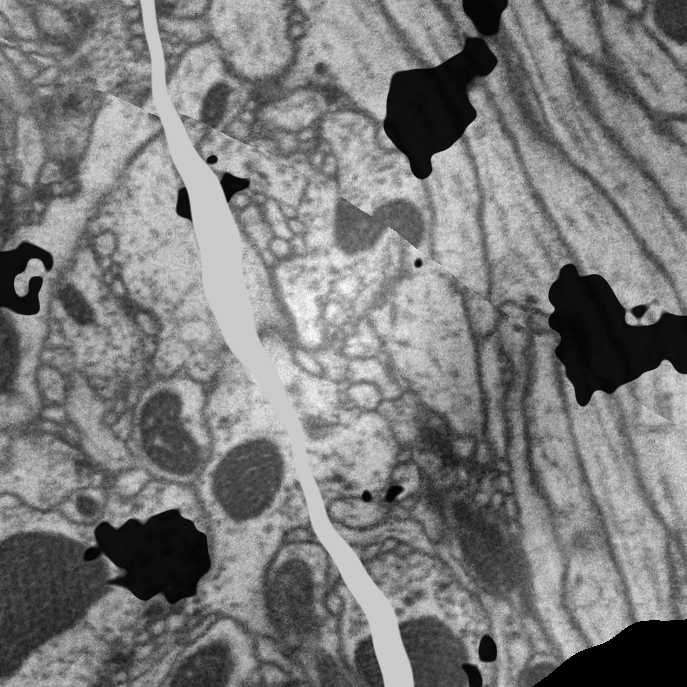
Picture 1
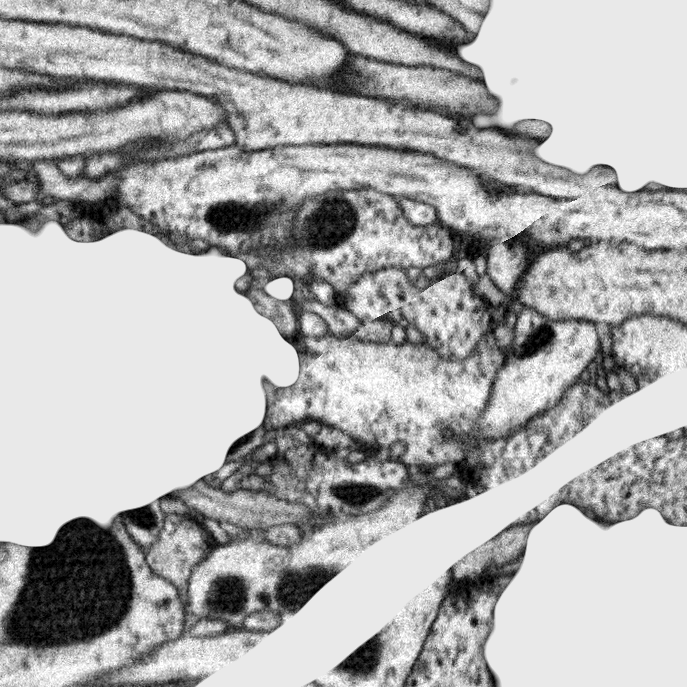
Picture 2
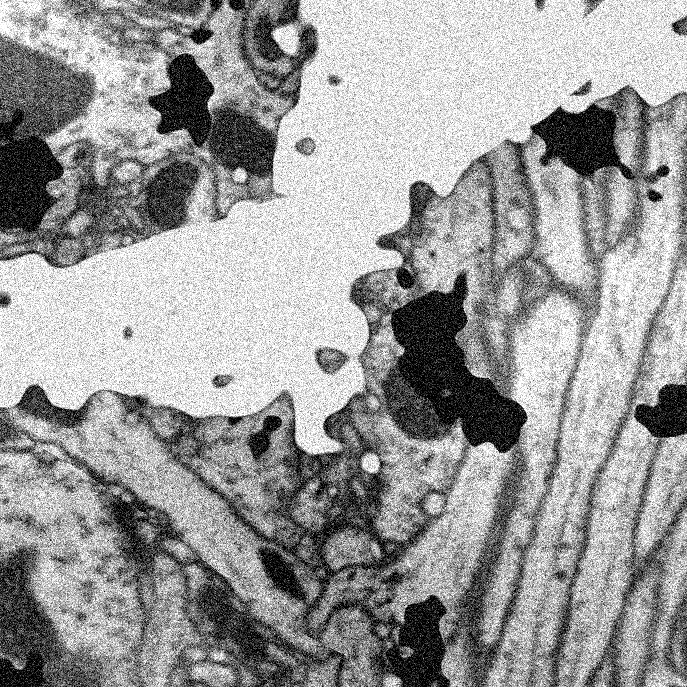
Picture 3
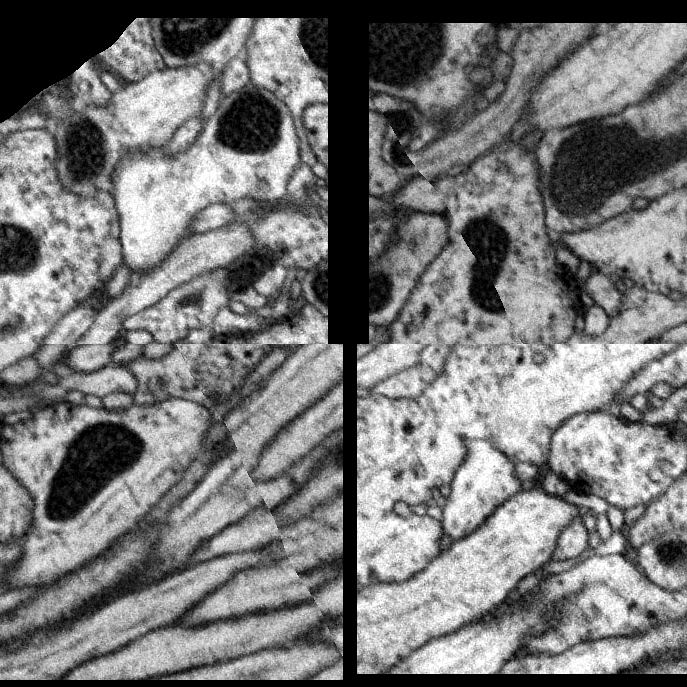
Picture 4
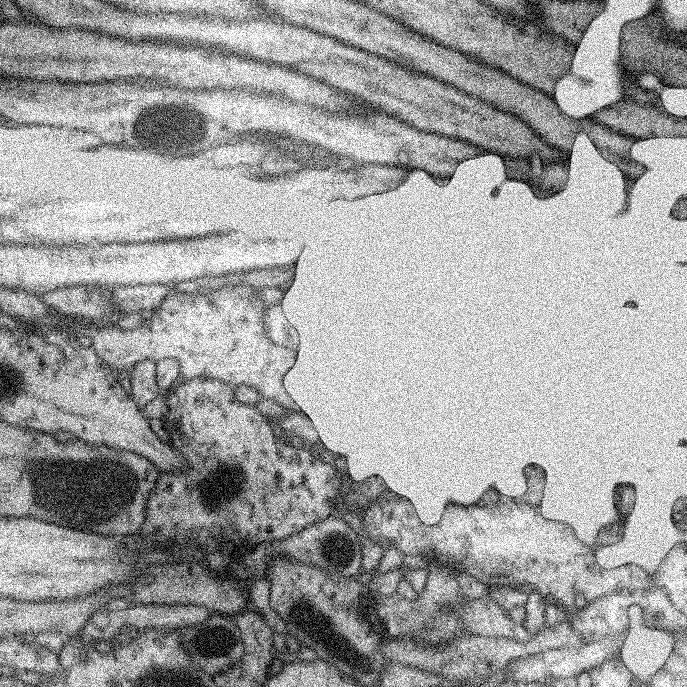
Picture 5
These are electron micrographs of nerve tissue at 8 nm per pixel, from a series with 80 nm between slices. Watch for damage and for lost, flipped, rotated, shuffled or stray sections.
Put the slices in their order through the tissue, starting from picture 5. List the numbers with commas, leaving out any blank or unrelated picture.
5, 4, 2, 1, 3

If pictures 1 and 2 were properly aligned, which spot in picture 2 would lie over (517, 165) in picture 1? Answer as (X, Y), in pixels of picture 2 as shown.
(369, 102)

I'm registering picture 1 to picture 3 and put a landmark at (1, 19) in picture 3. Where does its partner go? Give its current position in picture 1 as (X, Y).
(33, 674)

